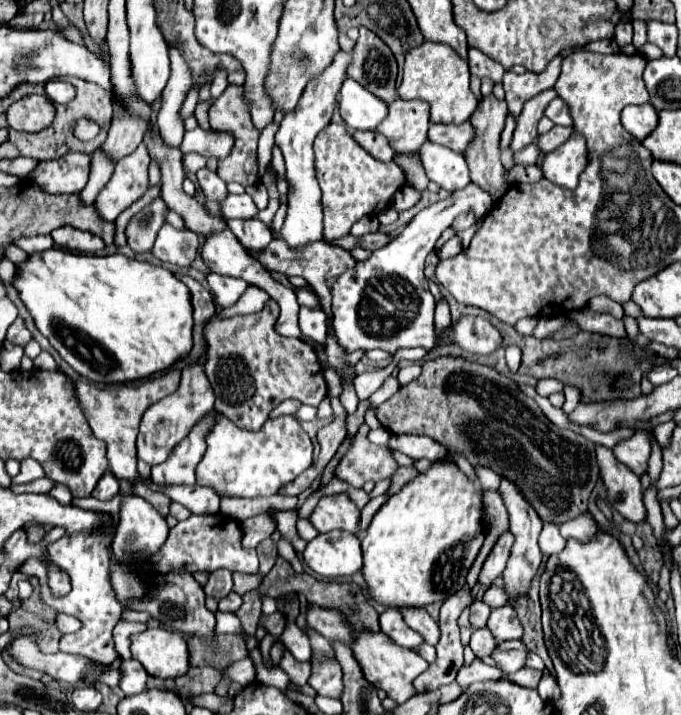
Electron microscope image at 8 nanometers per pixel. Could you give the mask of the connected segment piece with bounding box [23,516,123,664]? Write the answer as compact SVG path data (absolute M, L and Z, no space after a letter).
M111 516L111 530L95 530L95 534L67 534L59 538L57 542L49 544L49 556L47 560L55 566L63 566L63 570L69 574L71 580L71 592L67 596L53 596L51 588L47 586L47 566L41 558L29 558L23 566L27 566L27 574L37 574L43 590L43 602L57 608L59 612L73 614L83 622L83 628L75 634L65 634L61 638L61 652L73 652L73 654L85 654L91 660L111 664L117 654L111 640L111 630L119 622L121 616L121 604L115 598L115 590L111 586L111 542L115 532L117 520Z

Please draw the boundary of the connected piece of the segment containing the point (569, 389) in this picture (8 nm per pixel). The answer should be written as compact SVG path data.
M565 386L564 390L565 402L562 410L566 414L570 414L579 405L581 394L574 386Z

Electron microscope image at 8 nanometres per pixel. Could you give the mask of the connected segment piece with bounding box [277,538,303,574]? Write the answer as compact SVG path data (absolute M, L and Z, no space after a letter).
M280 538L277 548L281 557L291 562L295 566L295 570L299 570L299 574L303 573L302 562L298 558L292 545L285 538Z

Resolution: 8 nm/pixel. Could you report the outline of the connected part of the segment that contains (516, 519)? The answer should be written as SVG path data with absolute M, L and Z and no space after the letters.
M501 478L499 494L503 496L503 502L507 506L509 522L511 522L511 534L515 536L515 544L511 548L511 556L509 556L507 568L503 572L505 590L507 590L509 598L513 600L513 598L517 598L521 594L527 594L527 588L531 584L531 578L537 574L537 568L541 564L541 550L537 546L537 538L541 534L543 522L539 520L539 514L535 514L533 506L523 498L523 494L519 494L519 490L515 490L515 484L513 482L507 482L507 478Z

